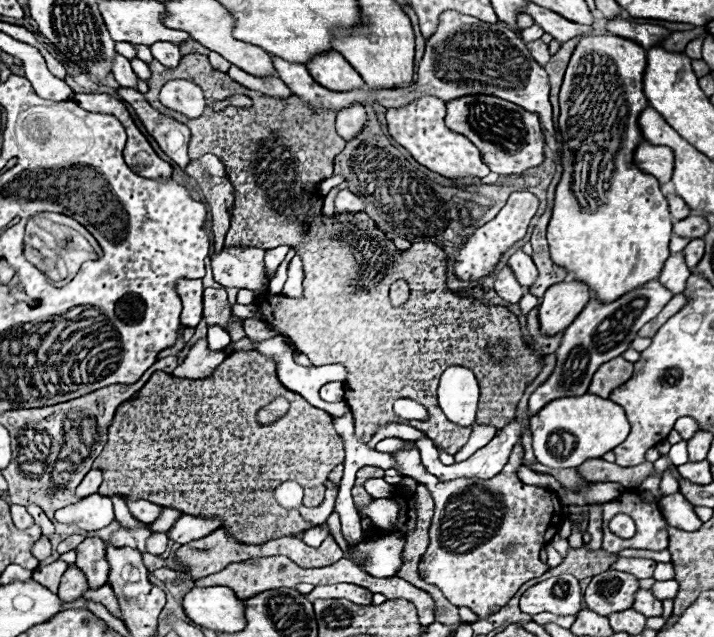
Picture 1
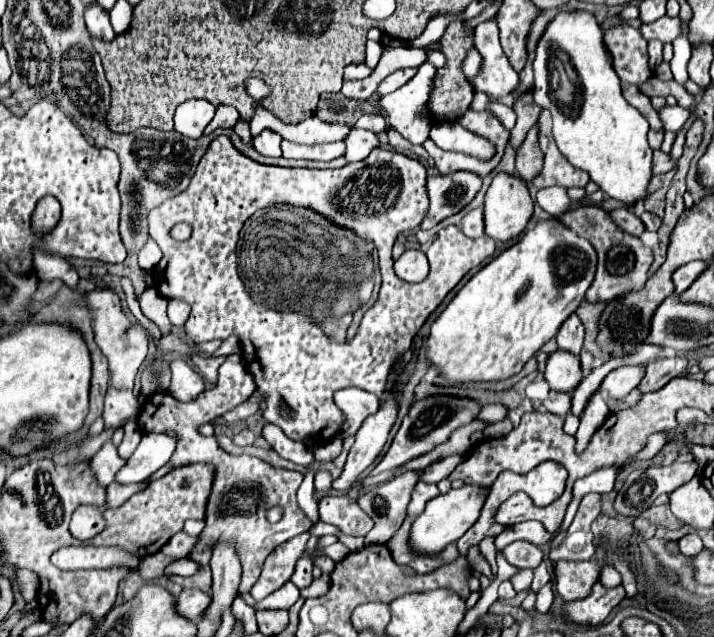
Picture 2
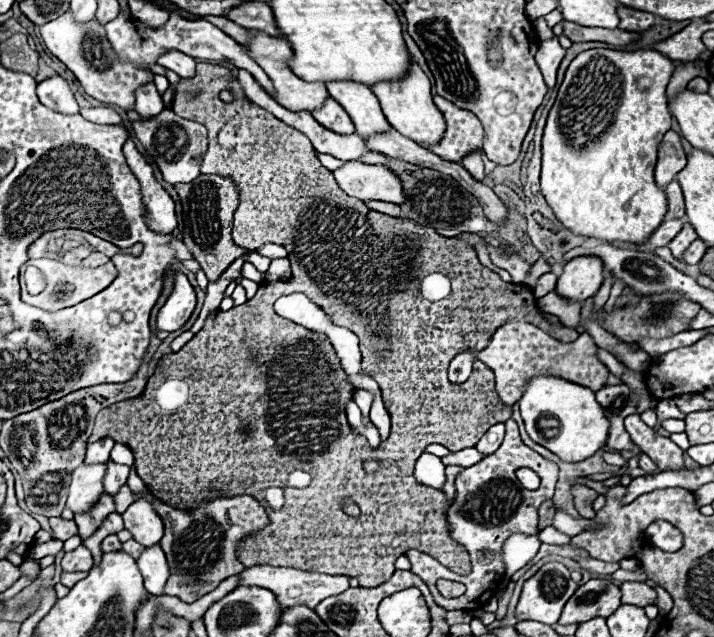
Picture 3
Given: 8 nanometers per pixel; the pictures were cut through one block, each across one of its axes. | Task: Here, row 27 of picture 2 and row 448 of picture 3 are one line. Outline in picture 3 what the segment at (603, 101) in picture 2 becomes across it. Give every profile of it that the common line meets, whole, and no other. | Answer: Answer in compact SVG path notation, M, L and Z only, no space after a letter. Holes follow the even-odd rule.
M538 374L526 382L522 396L518 400L518 406L530 438L542 444L544 448L548 448L550 452L554 452L560 460L566 460L566 462L586 460L606 444L610 422L604 416L602 406L596 402L594 392L586 386L578 386L574 382L568 382L550 374ZM544 416L552 416L558 420L558 434L554 438L546 438L538 428L538 420Z

